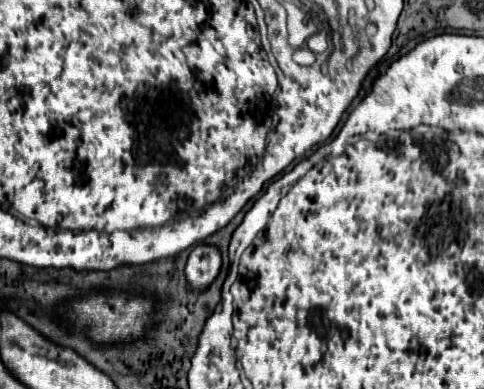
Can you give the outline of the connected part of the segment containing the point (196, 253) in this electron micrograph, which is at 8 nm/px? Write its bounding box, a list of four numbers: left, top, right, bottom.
[184,244,222,292]

